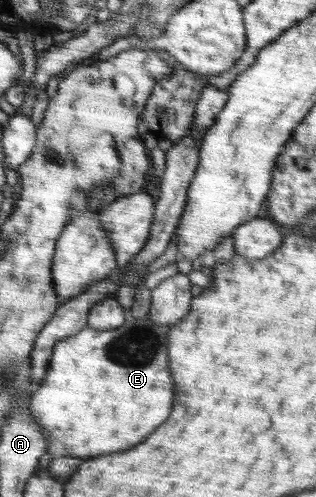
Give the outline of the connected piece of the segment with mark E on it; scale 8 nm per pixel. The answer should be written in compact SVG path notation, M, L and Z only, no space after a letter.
M148 315L138 318L126 316L126 321L120 327L111 330L98 330L86 325L76 335L56 343L52 355L50 355L48 371L46 371L42 383L36 389L33 389L34 391L32 390L30 399L30 410L36 418L36 422L40 424L40 432L44 434L45 440L49 444L46 454L50 454L54 458L80 457L88 460L108 453L116 453L116 451L124 452L126 449L134 448L140 441L146 440L156 427L160 427L168 419L168 415L172 411L172 405L174 405L174 379L172 379L170 370L168 370L169 328L169 326L152 322Z

